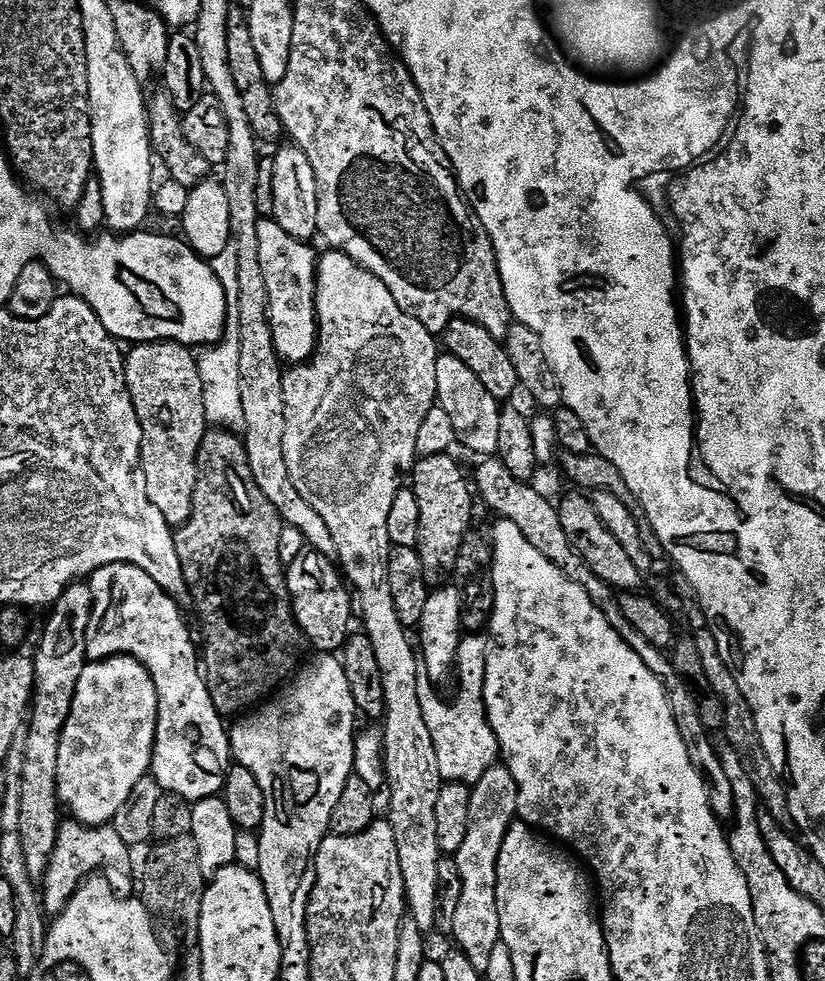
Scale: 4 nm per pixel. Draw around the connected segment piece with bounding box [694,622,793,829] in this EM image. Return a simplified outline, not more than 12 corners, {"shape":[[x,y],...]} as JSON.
{"shape":[[707,623],[694,629],[704,684],[724,707],[727,747],[759,803],[793,827],[788,790]]}

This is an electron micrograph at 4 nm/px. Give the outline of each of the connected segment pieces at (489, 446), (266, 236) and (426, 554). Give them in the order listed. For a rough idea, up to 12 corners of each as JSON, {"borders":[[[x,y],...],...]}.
{"borders":[[[458,358],[436,359],[456,439],[496,456],[501,401]],[[258,222],[274,350],[316,349],[318,252]],[[446,452],[419,457],[415,549],[443,585],[473,527],[474,488]]]}

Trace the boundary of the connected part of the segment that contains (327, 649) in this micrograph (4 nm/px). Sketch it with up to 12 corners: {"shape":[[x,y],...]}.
{"shape":[[287,526],[292,613],[317,653],[339,653],[354,596],[333,557]]}

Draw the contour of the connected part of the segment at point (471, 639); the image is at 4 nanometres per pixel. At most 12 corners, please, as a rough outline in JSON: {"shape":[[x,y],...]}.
{"shape":[[483,635],[460,641],[455,706],[420,689],[441,781],[473,785],[500,743],[484,705]]}

